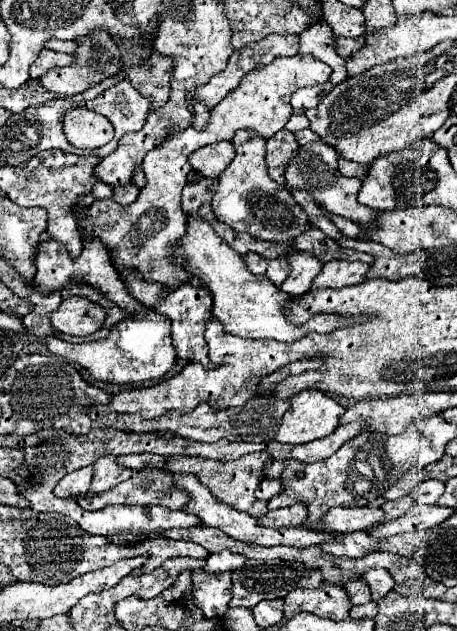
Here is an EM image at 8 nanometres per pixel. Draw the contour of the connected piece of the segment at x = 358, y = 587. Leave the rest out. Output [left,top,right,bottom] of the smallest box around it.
[344,581,372,605]

